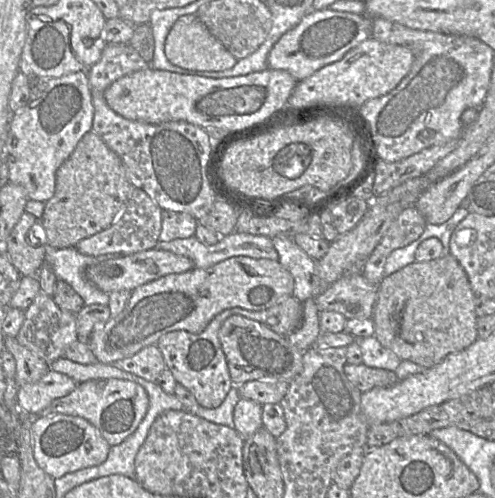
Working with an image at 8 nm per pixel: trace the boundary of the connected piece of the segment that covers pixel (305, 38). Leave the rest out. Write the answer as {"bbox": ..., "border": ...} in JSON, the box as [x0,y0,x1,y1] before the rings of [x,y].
{"bbox":[268,10,373,81],"border":[[[311,10],[294,28],[286,32],[274,45],[268,55],[268,68],[285,70],[297,81],[302,81],[322,67],[339,61],[352,48],[358,46],[364,40],[372,37],[373,21],[363,14],[340,12],[331,10]]]}

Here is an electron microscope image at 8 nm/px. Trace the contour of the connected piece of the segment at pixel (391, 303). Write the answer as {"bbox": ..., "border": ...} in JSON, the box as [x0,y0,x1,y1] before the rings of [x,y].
{"bbox":[372,253,478,368],"border":[[[445,253],[440,258],[425,262],[415,261],[384,277],[378,285],[377,300],[372,315],[373,336],[401,360],[431,368],[448,355],[466,349],[478,339],[476,298],[465,270],[451,254]]]}

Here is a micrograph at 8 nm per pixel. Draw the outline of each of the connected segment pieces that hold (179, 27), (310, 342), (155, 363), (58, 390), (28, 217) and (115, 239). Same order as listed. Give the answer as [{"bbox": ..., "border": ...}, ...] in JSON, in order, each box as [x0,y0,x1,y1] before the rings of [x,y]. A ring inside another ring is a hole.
[{"bbox":[164,14,238,71],"border":[[[195,14],[181,16],[176,20],[166,37],[164,52],[171,64],[195,71],[224,71],[234,67],[238,61]]]},{"bbox":[287,298,321,351],"border":[[[315,298],[302,303],[303,317],[300,326],[287,336],[288,341],[301,351],[306,351],[316,344],[321,335],[319,309]]]},{"bbox":[113,344,166,382],"border":[[[156,344],[146,346],[113,365],[151,382],[155,382],[166,368],[163,355]]]},{"bbox":[17,369,76,416],"border":[[[50,369],[39,381],[18,387],[17,407],[29,416],[37,416],[53,400],[68,395],[76,386],[72,378]]]},{"bbox":[3,212,48,277],"border":[[[24,212],[3,245],[3,251],[22,277],[36,276],[46,263],[48,245],[34,247],[27,242],[27,235],[37,222],[40,221],[32,214]]]},{"bbox":[76,187,162,255],"border":[[[132,187],[129,198],[117,219],[106,229],[77,243],[76,249],[84,255],[132,255],[155,248],[162,228],[162,209],[142,189]]]}]

